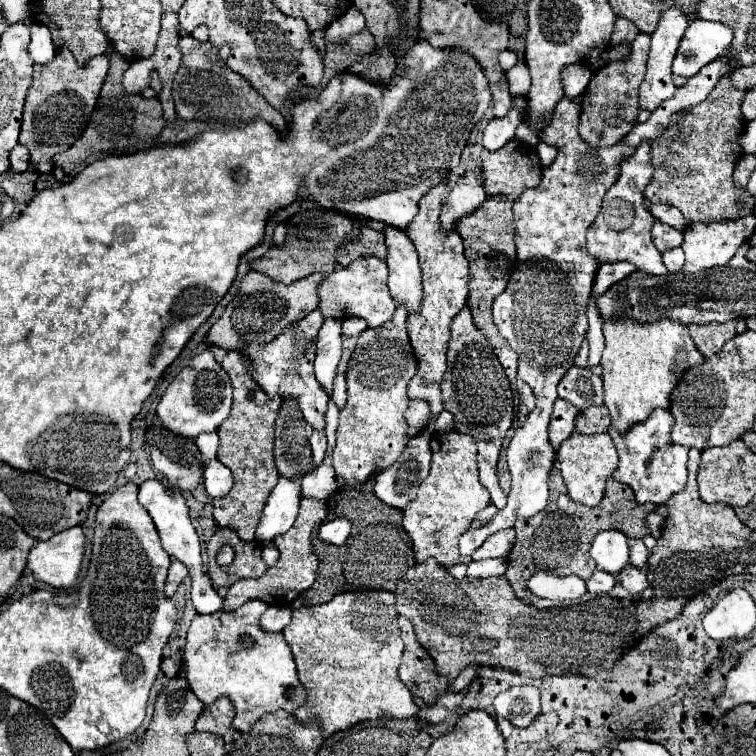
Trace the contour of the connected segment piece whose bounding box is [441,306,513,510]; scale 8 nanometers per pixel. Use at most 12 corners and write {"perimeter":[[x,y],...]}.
{"perimeter":[[465,306],[451,324],[443,404],[477,442],[481,484],[505,508],[497,458],[509,380]]}

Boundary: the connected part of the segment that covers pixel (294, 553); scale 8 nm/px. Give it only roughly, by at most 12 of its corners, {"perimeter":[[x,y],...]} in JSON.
{"perimeter":[[303,498],[295,524],[275,536],[277,564],[235,582],[223,610],[247,600],[289,606],[315,582],[311,532],[325,500]]}

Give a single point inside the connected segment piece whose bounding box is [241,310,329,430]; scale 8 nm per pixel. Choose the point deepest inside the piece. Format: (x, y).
(284, 367)

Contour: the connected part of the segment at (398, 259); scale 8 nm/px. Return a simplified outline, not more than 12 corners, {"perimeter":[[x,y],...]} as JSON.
{"perimeter":[[385,228],[389,294],[407,314],[423,300],[421,268],[405,232]]}

